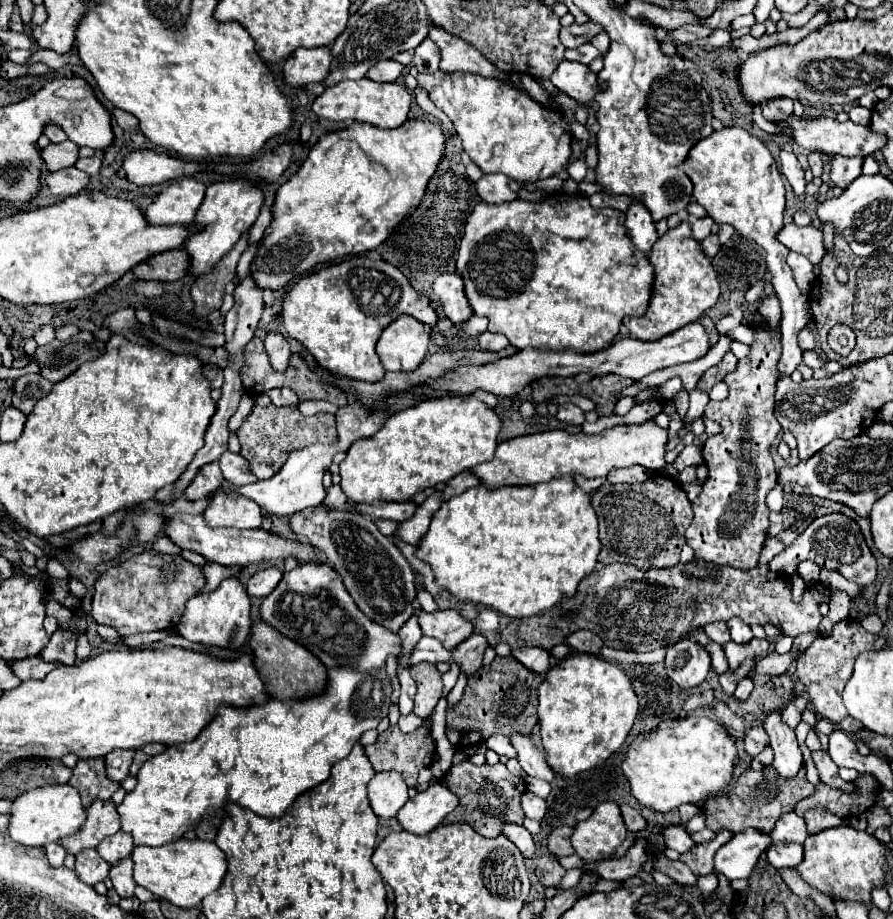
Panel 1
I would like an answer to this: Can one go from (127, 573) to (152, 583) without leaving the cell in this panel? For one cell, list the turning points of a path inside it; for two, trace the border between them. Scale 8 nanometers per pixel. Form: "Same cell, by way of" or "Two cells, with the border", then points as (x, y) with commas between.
Same cell, by way of (140, 570)

